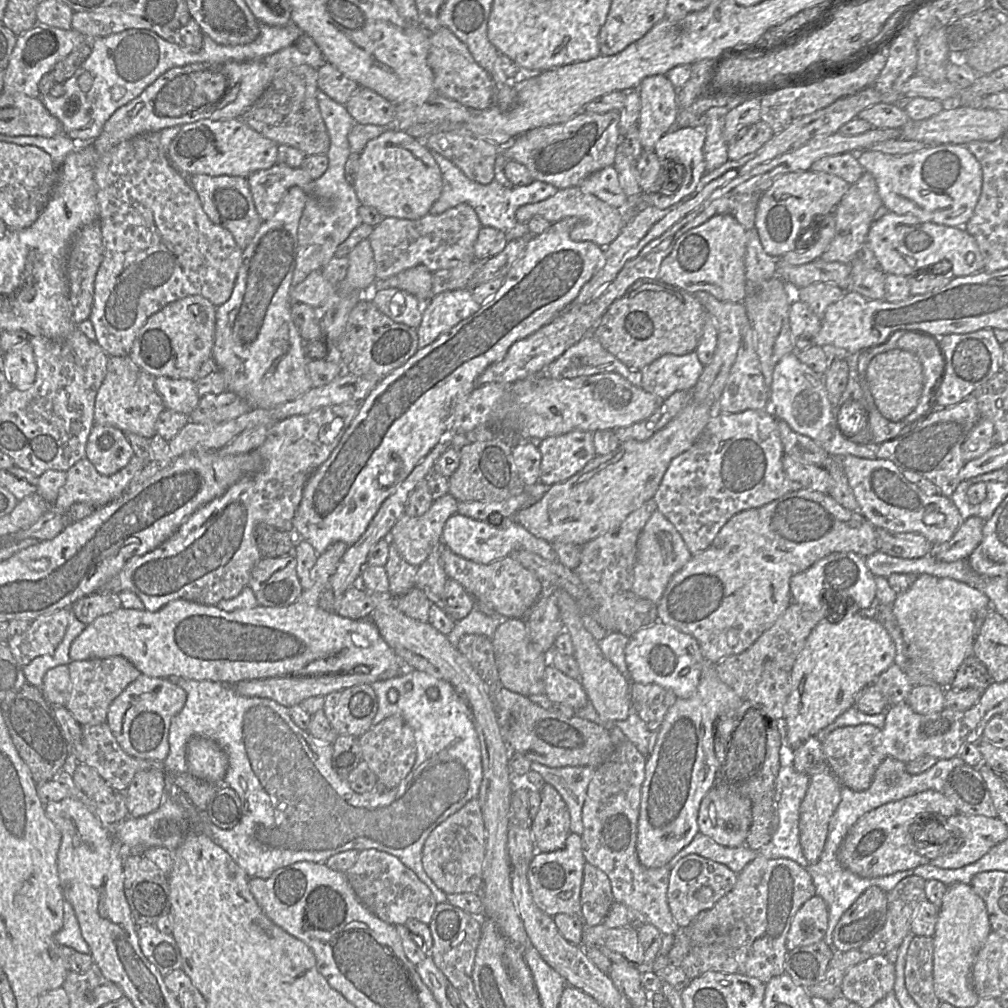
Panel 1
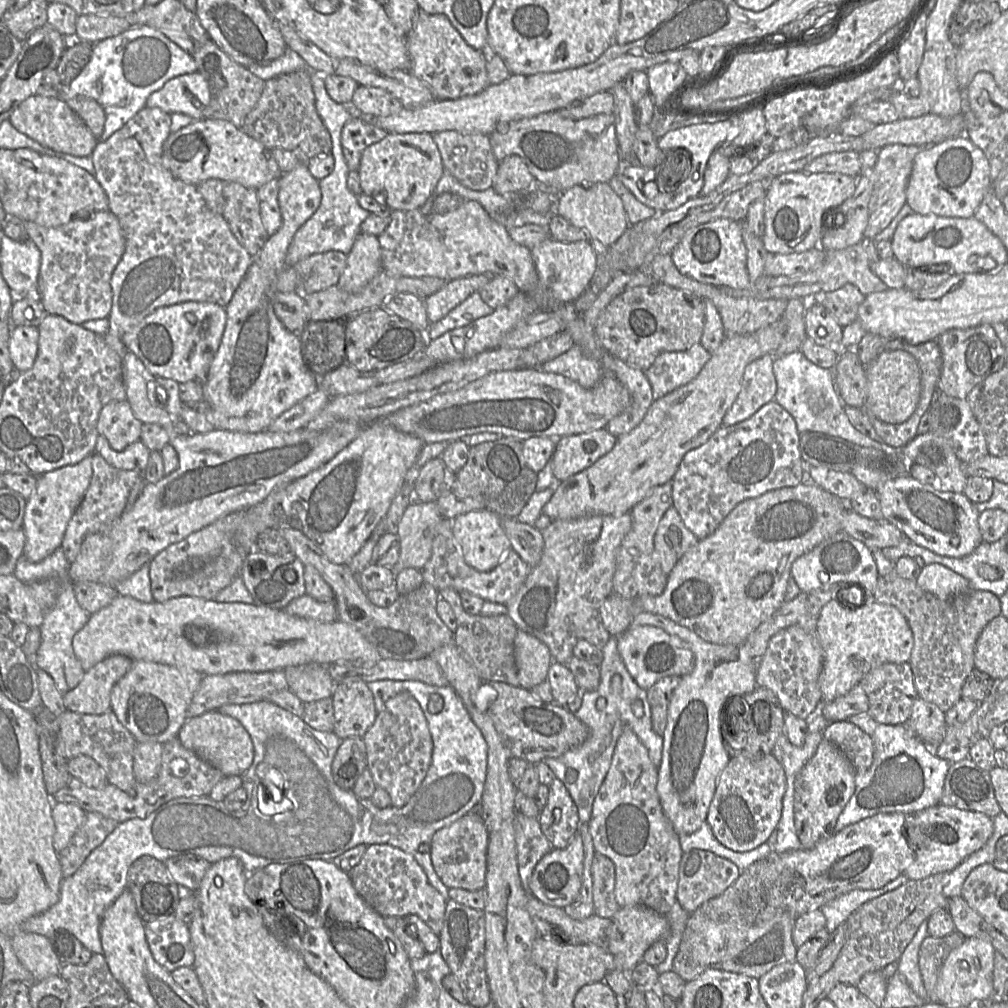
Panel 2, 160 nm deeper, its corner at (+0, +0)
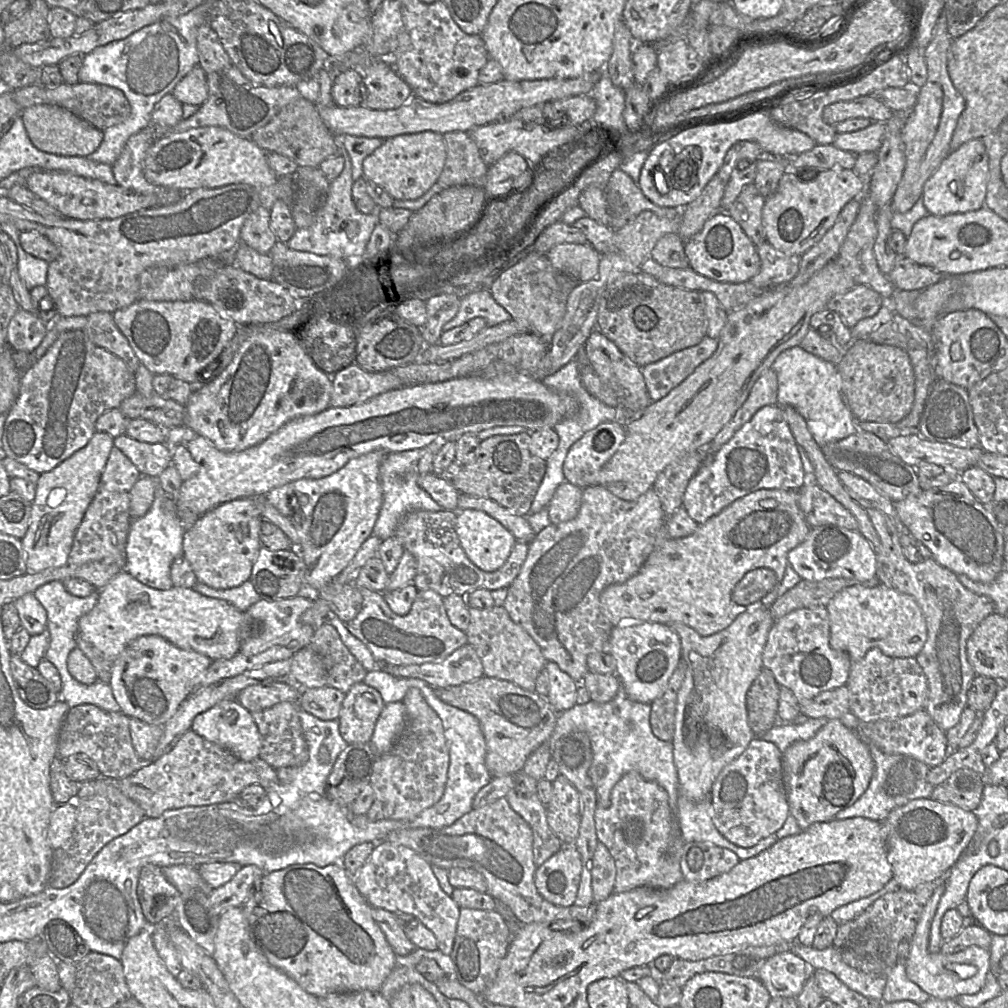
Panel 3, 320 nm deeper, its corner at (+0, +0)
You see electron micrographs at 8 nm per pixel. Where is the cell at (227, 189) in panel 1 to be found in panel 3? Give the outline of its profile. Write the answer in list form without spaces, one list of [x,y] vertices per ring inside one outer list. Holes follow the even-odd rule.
[[[260,205],[244,221],[240,231],[240,242],[261,254],[268,254],[277,241],[270,228],[270,211]]]

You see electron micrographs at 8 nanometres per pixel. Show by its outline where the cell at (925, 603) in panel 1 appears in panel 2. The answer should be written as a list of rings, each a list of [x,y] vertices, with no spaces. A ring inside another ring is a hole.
[[[938,563],[925,564],[916,583],[921,589],[940,599],[949,599],[972,590],[968,579]]]

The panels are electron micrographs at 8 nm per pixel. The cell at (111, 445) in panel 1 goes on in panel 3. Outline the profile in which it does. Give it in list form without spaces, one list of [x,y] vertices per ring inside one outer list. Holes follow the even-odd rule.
[[[123,434],[114,438],[114,447],[121,450],[144,476],[157,478],[172,464],[172,447],[167,444],[141,442]]]

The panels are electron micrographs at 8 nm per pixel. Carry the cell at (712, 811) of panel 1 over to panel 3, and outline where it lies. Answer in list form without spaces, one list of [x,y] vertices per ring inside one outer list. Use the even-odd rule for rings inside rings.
[[[755,737],[747,748],[727,764],[710,793],[711,818],[731,843],[750,848],[777,832],[790,814],[782,774],[782,752],[774,743]]]

